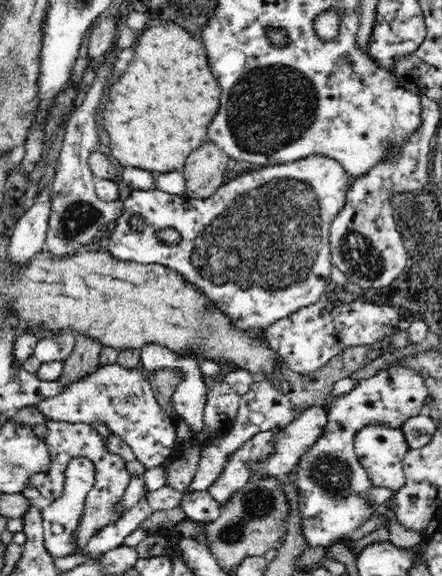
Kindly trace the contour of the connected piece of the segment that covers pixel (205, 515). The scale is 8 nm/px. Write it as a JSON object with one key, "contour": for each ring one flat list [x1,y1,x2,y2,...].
{"contour":[[201,490,185,492,179,506,190,520,208,524,220,516,223,502,215,500,207,490]]}

